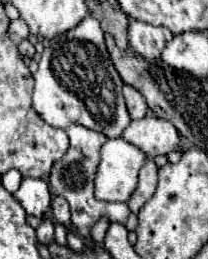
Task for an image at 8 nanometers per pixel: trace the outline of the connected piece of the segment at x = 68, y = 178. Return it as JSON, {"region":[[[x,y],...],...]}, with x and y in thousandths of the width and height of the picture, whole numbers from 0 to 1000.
{"region":[[[341,479],[313,494],[322,525],[332,525],[332,579],[322,595],[255,633],[245,680],[236,680],[236,718],[245,741],[274,757],[303,757],[332,780],[341,803],[341,865],[370,880],[370,896],[409,919],[428,919],[428,896],[447,880],[447,865],[486,842],[486,834],[524,834],[534,857],[611,857],[620,834],[620,795],[611,788],[572,788],[572,780],[476,780],[447,757],[447,687],[457,687],[457,656],[476,633],[476,579],[505,556],[505,525],[486,510],[428,502],[409,486],[380,479]]]}

